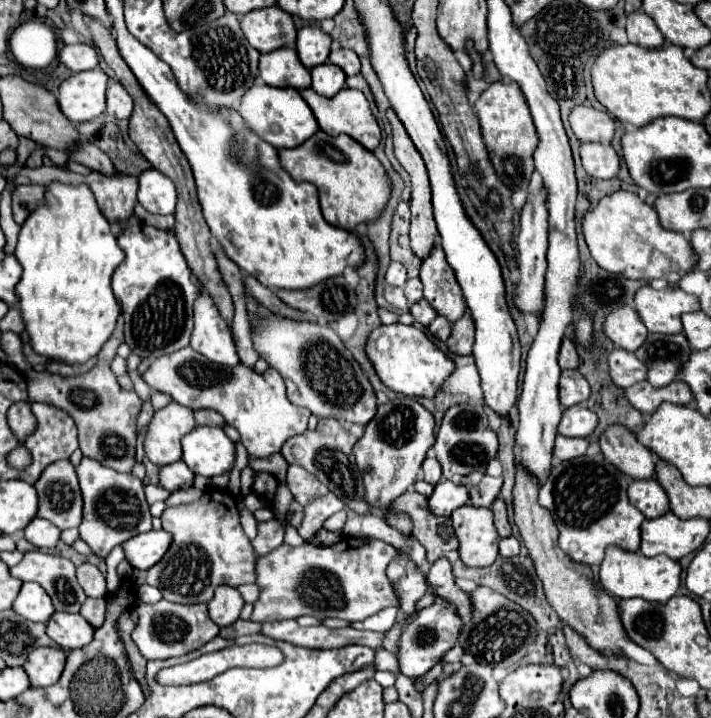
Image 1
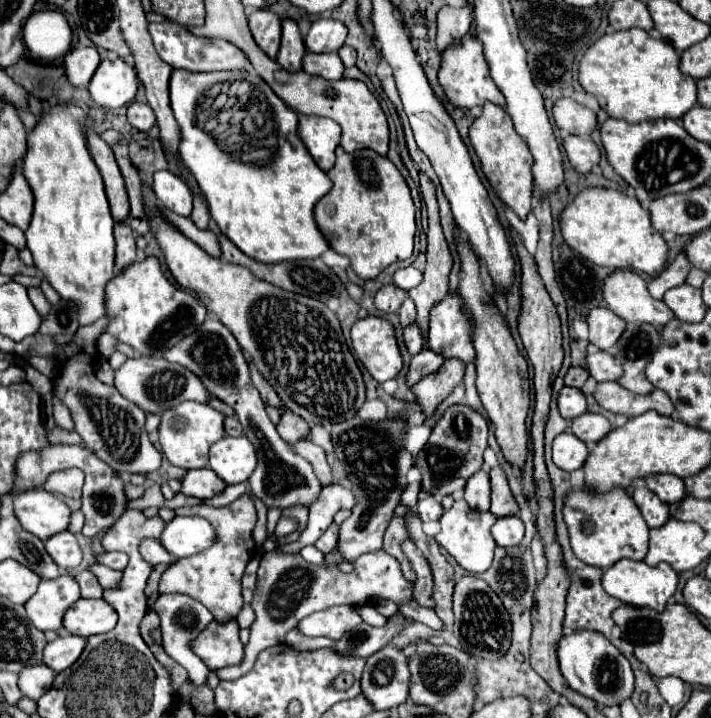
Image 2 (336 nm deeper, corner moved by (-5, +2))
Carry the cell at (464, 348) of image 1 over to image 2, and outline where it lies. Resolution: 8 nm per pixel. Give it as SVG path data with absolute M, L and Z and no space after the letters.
M449 359L439 367L437 373L423 377L413 387L415 401L421 405L425 417L431 417L437 405L463 381L463 373L465 373L465 363L461 363L459 359Z

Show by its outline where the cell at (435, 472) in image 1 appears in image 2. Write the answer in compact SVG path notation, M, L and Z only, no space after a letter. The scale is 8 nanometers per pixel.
M411 483L403 489L403 495L401 495L401 505L407 505L411 509L415 509L415 503L419 501L419 483Z

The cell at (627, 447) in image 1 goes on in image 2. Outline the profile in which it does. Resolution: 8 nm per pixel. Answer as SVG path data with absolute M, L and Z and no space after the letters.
M651 475L645 483L667 505L677 505L685 499L685 485L675 475Z

